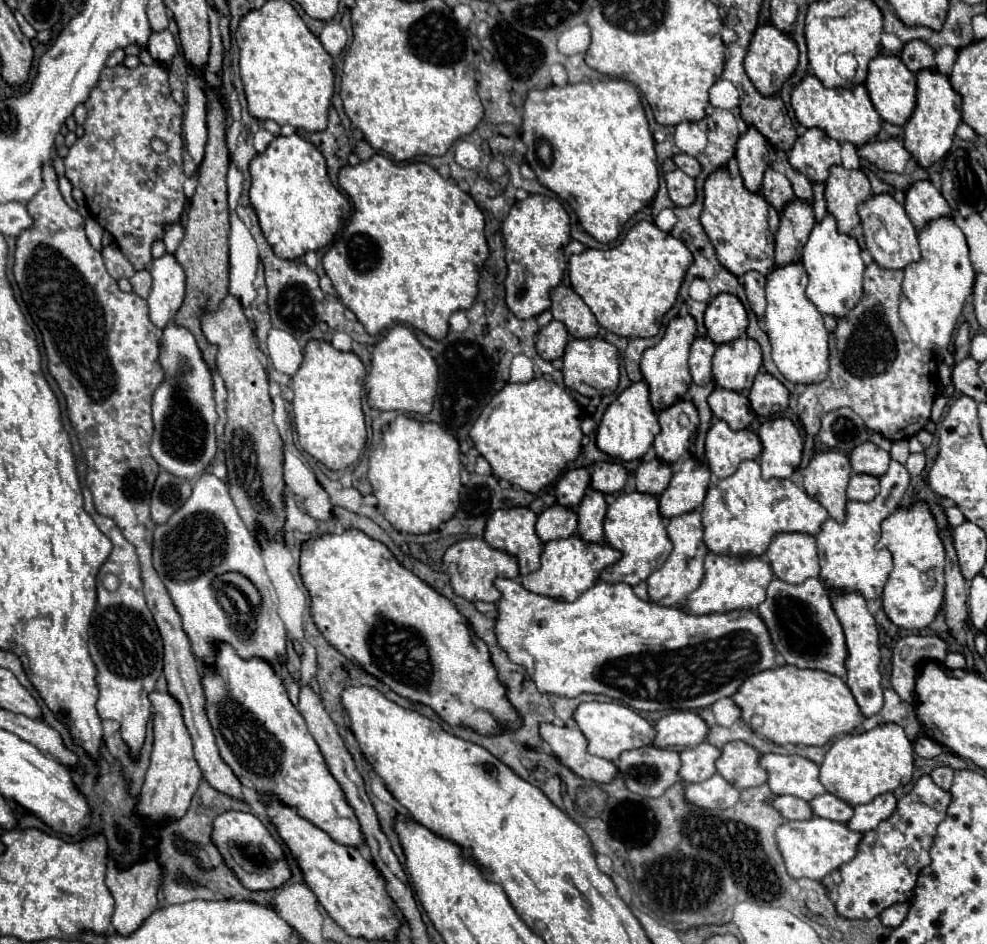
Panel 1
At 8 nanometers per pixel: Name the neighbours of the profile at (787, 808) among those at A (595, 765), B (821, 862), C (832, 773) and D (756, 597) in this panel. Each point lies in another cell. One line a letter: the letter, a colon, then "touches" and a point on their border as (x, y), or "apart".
A: apart
B: touches (798, 819)
C: apart
D: apart

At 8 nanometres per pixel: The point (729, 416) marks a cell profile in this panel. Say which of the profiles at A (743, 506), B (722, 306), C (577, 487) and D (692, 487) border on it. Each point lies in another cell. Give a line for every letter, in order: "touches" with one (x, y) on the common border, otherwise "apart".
A: apart
B: apart
C: apart
D: apart

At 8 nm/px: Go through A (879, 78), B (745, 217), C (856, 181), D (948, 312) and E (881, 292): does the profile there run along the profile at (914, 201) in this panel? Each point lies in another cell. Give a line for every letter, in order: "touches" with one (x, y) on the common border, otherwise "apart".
A: apart
B: apart
C: apart
D: touches (932, 221)
E: apart

